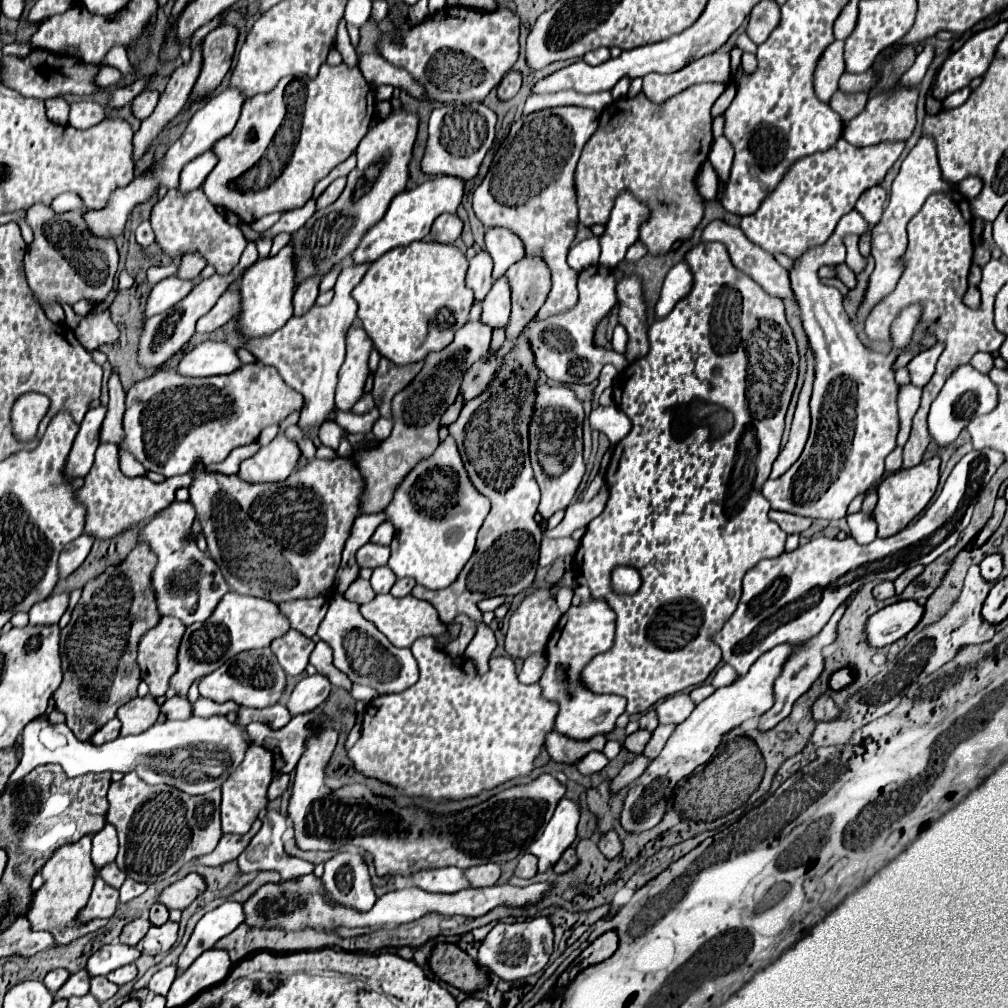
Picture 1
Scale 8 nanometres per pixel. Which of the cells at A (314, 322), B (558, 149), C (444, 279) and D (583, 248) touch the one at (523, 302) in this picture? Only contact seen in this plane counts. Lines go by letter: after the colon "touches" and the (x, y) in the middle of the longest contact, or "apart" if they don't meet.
A: apart
B: touches (550, 280)
C: apart
D: apart

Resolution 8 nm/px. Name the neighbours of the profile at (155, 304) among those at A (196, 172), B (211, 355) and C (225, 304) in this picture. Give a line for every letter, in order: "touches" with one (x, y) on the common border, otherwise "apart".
A: apart
B: apart
C: apart

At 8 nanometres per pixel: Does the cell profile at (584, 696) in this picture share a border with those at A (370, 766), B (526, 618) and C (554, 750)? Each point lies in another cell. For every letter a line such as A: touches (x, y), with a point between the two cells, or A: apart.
A: touches (551, 701)
B: touches (551, 632)
C: touches (575, 738)

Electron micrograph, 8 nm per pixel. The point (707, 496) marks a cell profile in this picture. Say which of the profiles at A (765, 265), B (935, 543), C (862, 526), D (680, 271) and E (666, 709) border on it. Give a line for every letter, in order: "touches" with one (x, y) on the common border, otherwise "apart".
A: touches (741, 270)
B: touches (739, 601)
C: apart
D: touches (683, 296)
E: touches (670, 695)

